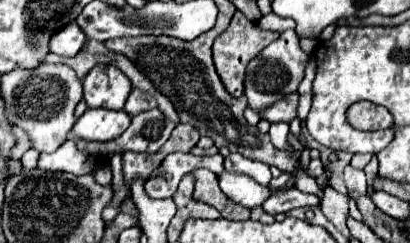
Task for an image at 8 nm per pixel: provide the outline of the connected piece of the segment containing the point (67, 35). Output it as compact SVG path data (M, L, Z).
M70 23L70 27L64 27L62 31L54 33L54 39L50 39L50 51L62 57L76 57L84 41L86 37L82 29L76 23Z

